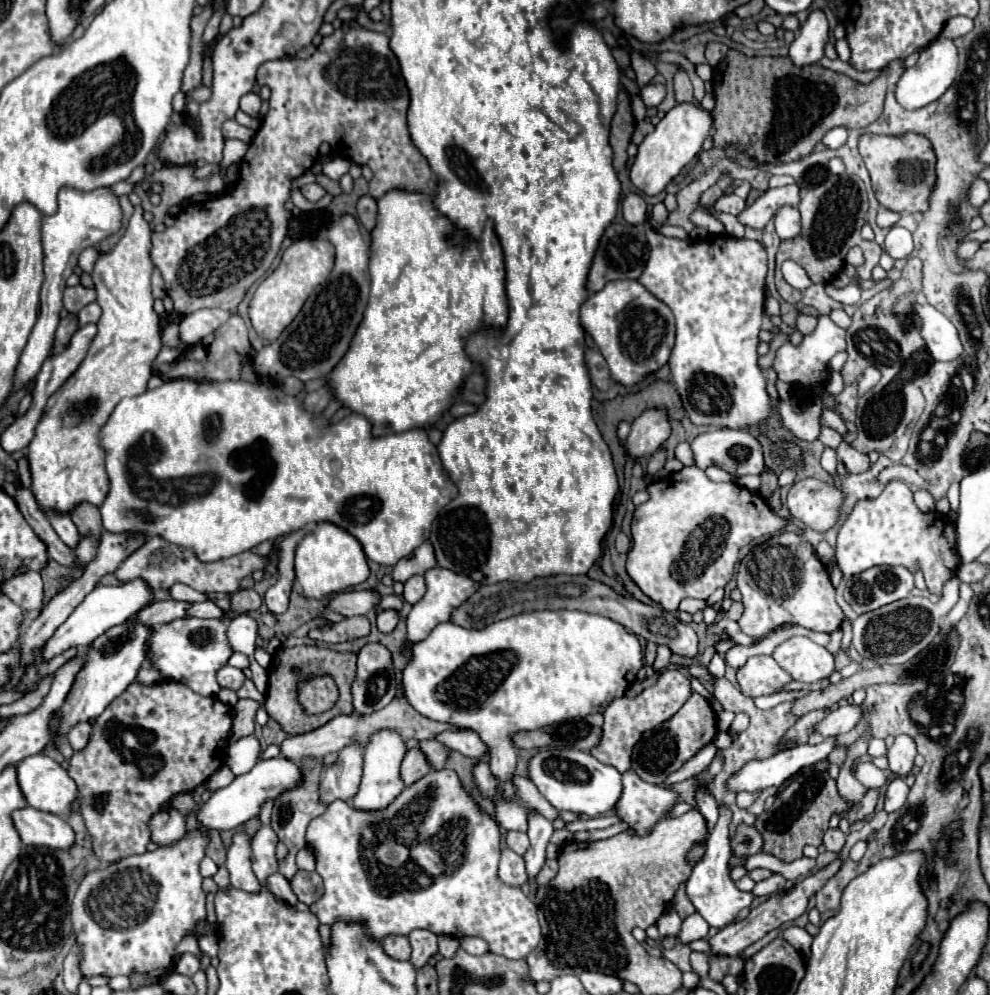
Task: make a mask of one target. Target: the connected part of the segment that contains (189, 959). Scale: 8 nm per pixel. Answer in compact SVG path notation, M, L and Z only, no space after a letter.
M183 953L183 955L177 959L175 971L177 971L177 973L181 973L181 975L191 977L193 973L197 973L197 971L199 971L199 967L201 967L201 963L199 963L199 959L197 959L195 955L191 955L191 953Z

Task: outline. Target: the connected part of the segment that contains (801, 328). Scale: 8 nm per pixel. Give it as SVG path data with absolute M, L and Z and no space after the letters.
M800 315L802 316L797 318L796 328L802 335L808 335L815 329L818 320L814 316Z

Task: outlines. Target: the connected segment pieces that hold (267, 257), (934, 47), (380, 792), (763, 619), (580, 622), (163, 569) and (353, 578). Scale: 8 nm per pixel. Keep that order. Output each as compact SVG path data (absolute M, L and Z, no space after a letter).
M345 23L345 27L349 27L349 31L335 31L333 35L323 37L321 45L309 59L277 59L259 67L257 83L271 89L269 111L243 157L239 183L223 197L187 205L175 217L171 227L151 235L151 261L163 275L167 295L175 303L175 313L187 315L203 307L219 307L225 311L237 309L245 291L265 275L277 257L287 233L289 211L285 211L285 203L289 199L291 181L301 177L303 171L315 163L322 143L327 142L332 149L336 148L333 150L336 155L344 155L341 157L351 159L357 165L367 165L373 171L375 189L369 189L369 195L375 199L397 187L419 193L429 191L433 171L423 153L415 147L407 129L411 97L399 61L389 47L389 37L377 31L367 31L357 23Z
M941 35L921 51L917 65L907 69L897 81L897 89L895 89L897 103L905 109L921 109L937 101L951 87L951 83L955 81L955 75L957 75L957 47L953 45L951 39Z
M379 731L371 737L371 741L365 747L365 767L363 767L363 779L359 785L357 795L351 799L351 807L359 811L381 811L389 803L397 799L397 795L405 789L401 777L399 777L399 765L405 757L405 743L401 737L393 731Z
M779 533L755 545L737 569L737 589L743 595L743 617L737 621L741 631L763 637L781 623L795 623L813 631L833 633L843 621L843 611L835 601L835 587L821 561L813 557L809 541L795 533Z
M533 611L533 613L521 613L521 615L513 615L509 619L497 621L493 625L487 625L485 629L463 629L459 625L453 623L439 623L427 639L423 639L421 643L415 643L411 649L411 659L403 669L403 689L405 689L405 697L411 703L411 707L415 707L415 711L419 711L423 717L439 721L439 723L451 723L453 727L459 729L469 729L475 731L479 735L479 739L487 745L489 749L489 765L491 771L495 773L495 777L501 781L501 789L505 791L507 797L513 795L513 769L517 763L517 749L511 743L511 735L515 735L515 731L533 731L539 727L547 727L551 723L561 723L573 717L585 717L589 713L597 713L601 707L605 707L609 701L621 697L627 689L627 683L635 683L637 679L637 671L643 667L643 649L639 639L629 633L623 625L619 625L613 619L601 617L601 615L591 615L591 613L583 613L583 611Z
M149 537L147 543L143 543L143 547L139 547L139 551L135 551L135 555L129 555L113 573L119 581L127 583L131 579L141 577L151 589L171 589L175 583L183 583L193 587L195 591L201 591L205 595L211 593L221 593L221 595L233 595L239 589L239 583L243 577L251 575L255 569L263 569L265 565L265 557L259 557L251 551L233 555L229 559L221 559L215 563L201 563L191 551L183 551L183 547L169 543L169 551L167 551L167 541L161 537Z
M317 523L311 533L303 537L295 551L295 581L303 587L305 597L325 599L347 587L355 587L369 577L369 565L363 545L341 527L333 523Z

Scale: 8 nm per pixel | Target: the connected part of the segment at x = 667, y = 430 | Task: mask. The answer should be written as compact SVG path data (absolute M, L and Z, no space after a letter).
M649 409L633 421L633 429L625 441L627 455L631 459L641 459L653 455L671 435L671 427L665 411Z

